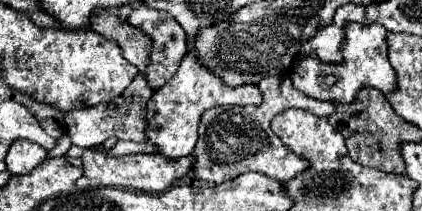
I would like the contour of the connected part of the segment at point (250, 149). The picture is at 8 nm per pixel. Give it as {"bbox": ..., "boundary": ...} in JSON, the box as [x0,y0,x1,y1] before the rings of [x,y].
{"bbox":[191,76,335,184],"boundary":[[[289,76],[263,78],[259,82],[259,90],[263,94],[263,102],[259,106],[217,106],[207,110],[201,116],[199,124],[199,140],[193,150],[195,166],[191,168],[193,176],[203,182],[221,184],[231,180],[243,172],[261,172],[271,174],[271,178],[279,178],[287,182],[307,168],[307,160],[289,152],[283,142],[271,132],[271,118],[287,108],[305,108],[319,116],[329,116],[335,112],[331,102],[319,102],[315,98],[307,98],[303,92],[291,86]]]}

